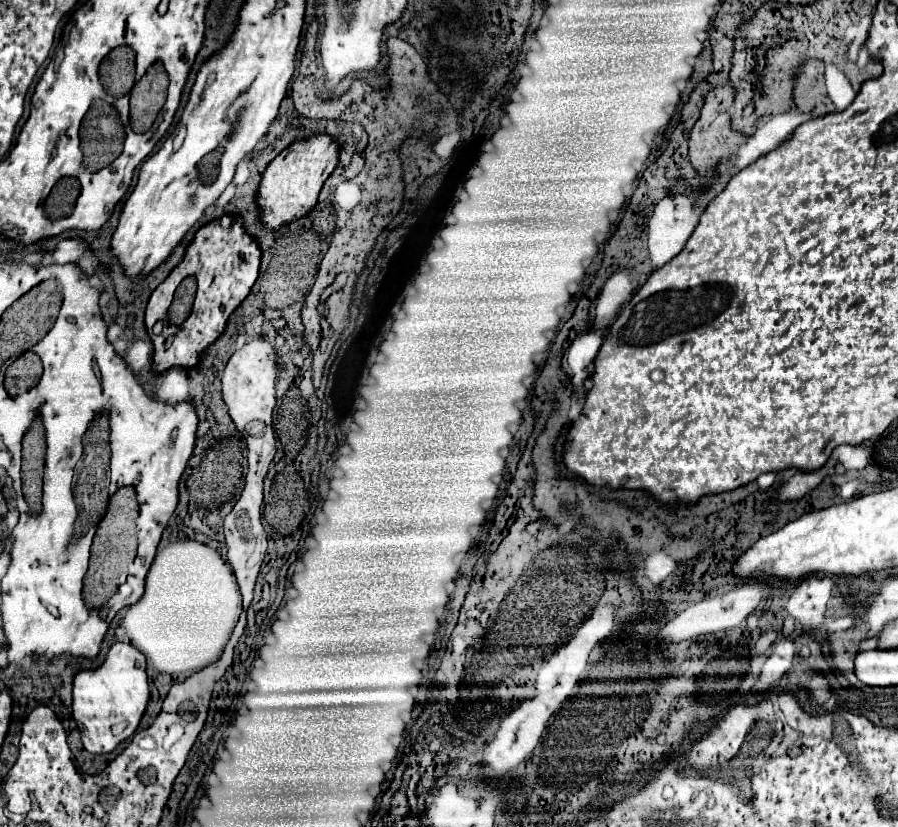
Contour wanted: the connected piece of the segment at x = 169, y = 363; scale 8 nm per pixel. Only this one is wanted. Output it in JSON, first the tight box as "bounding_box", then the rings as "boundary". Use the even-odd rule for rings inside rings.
{"bounding_box":[145,213,261,373],"boundary":[[[229,213],[223,215],[207,225],[203,225],[193,241],[189,243],[183,261],[169,273],[169,277],[151,293],[147,311],[145,311],[145,325],[149,331],[149,337],[155,345],[153,351],[153,371],[161,373],[167,371],[167,367],[193,367],[197,363],[197,355],[221,335],[225,329],[225,323],[229,315],[235,311],[235,307],[249,295],[253,283],[259,275],[259,263],[261,263],[261,249],[253,235],[247,233],[243,221],[239,215]],[[187,277],[197,277],[197,297],[193,301],[191,315],[185,319],[183,325],[175,327],[167,321],[167,311],[173,301],[173,293],[177,285]],[[163,321],[163,329],[155,333],[155,323]]]}

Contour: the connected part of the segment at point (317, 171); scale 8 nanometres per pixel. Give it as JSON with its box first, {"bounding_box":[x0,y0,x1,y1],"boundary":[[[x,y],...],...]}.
{"bounding_box":[257,133,341,231],"boundary":[[[317,133],[311,135],[309,139],[293,141],[269,163],[269,167],[263,173],[257,203],[263,209],[261,211],[263,223],[271,227],[271,231],[301,215],[307,215],[307,211],[313,209],[325,179],[335,171],[339,163],[339,153],[341,153],[341,143],[335,137],[327,133]]]}

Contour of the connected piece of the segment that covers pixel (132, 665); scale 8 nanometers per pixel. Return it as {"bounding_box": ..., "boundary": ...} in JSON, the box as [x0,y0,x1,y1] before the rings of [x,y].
{"bounding_box":[73,643,149,755],"boundary":[[[115,643],[97,669],[79,671],[73,679],[73,719],[77,721],[83,747],[95,755],[113,751],[121,741],[135,733],[147,701],[149,685],[145,655],[131,643]]]}

